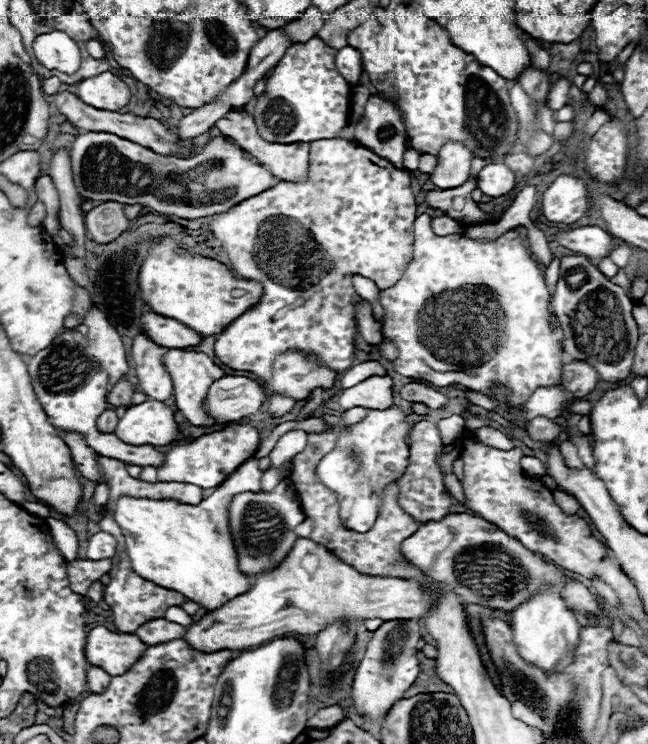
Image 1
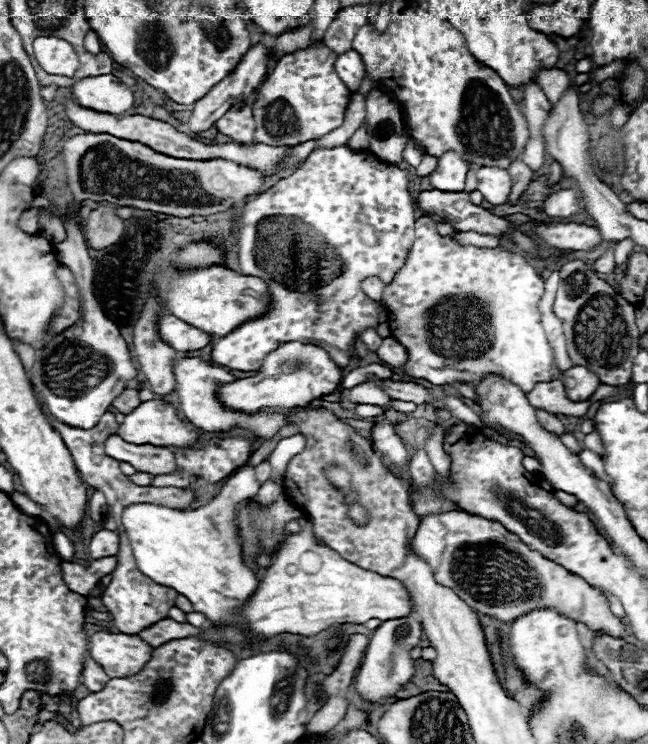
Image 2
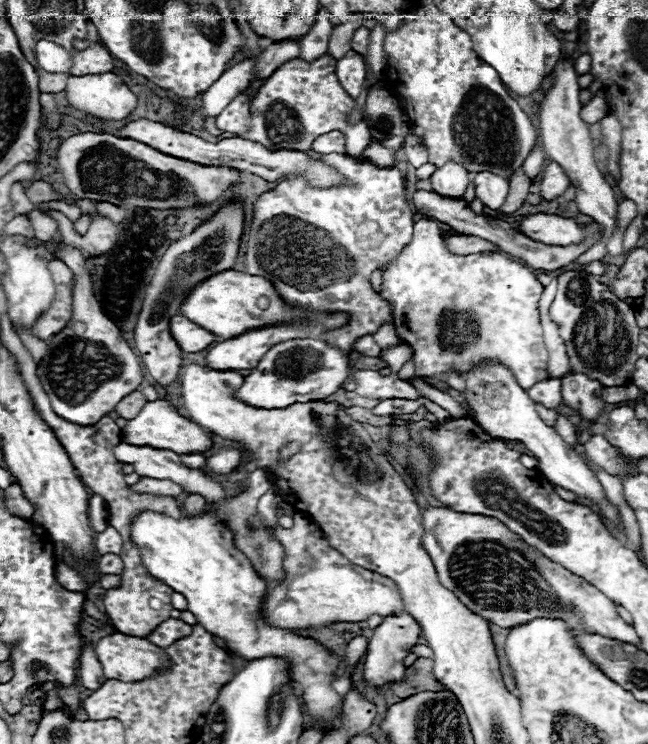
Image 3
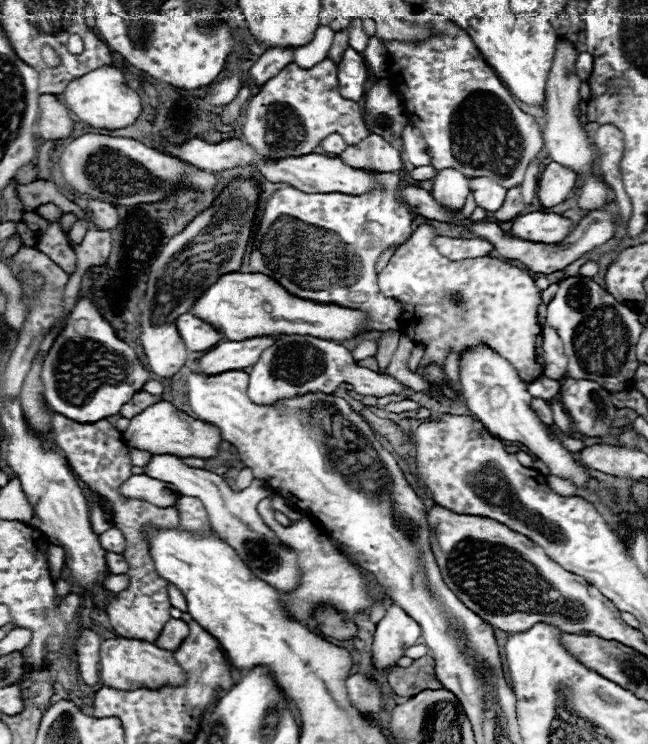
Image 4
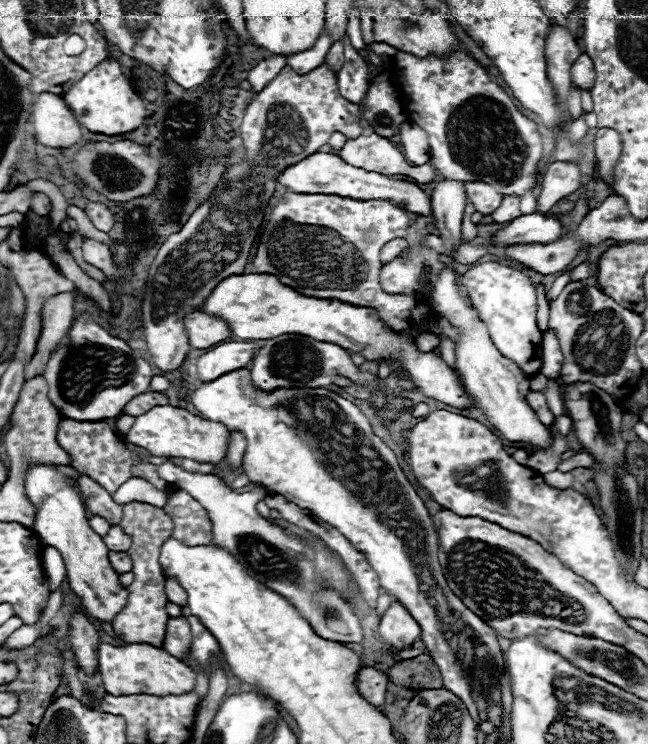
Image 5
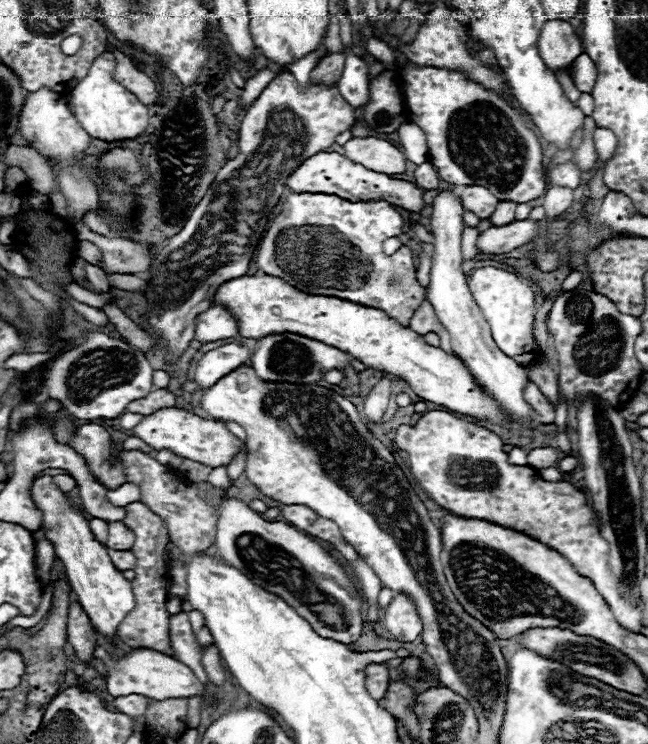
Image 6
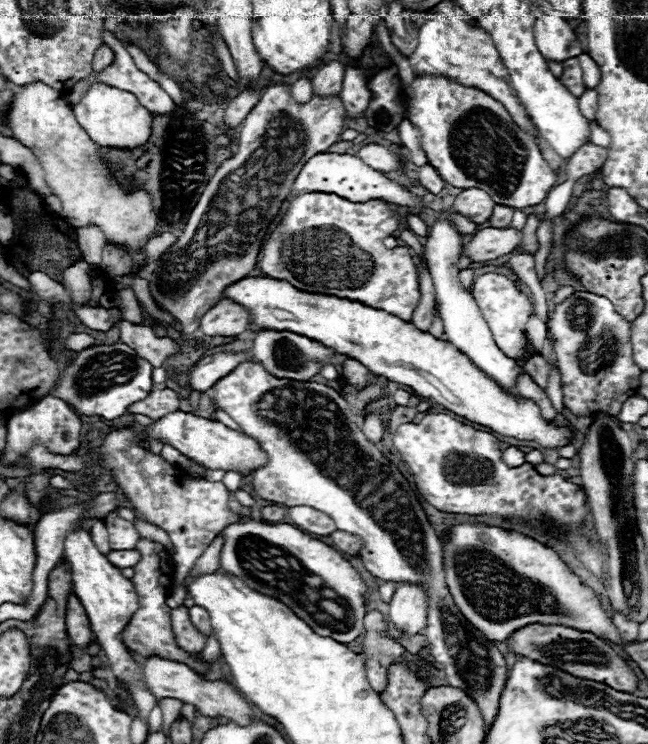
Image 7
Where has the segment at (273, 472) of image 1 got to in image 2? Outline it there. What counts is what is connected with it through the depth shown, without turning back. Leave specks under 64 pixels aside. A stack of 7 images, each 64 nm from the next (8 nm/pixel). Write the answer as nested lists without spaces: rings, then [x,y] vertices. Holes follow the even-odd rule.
[[[266,480],[260,488],[260,492],[256,494],[256,500],[258,502],[274,502],[278,492],[280,492],[280,484],[274,482],[274,480]]]

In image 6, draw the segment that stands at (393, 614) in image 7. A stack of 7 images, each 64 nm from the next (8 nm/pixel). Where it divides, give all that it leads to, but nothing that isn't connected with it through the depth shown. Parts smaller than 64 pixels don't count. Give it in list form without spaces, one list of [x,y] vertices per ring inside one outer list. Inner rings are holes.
[[[396,594],[388,604],[382,624],[392,634],[392,640],[398,642],[414,642],[422,632],[420,616],[416,614],[414,604],[404,594]]]

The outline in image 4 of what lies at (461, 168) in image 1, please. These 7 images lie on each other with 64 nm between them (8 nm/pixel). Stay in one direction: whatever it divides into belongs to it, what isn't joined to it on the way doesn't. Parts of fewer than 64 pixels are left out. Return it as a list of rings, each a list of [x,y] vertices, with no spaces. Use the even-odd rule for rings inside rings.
[[[456,168],[438,170],[438,174],[434,176],[432,196],[448,208],[462,208],[470,190],[468,182],[470,178],[462,176],[462,172],[458,172]]]

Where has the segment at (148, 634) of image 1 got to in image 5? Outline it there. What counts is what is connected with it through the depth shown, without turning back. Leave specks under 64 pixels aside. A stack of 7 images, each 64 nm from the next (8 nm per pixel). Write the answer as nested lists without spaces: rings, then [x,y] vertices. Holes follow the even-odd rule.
[[[182,616],[170,618],[168,626],[166,626],[166,636],[164,636],[162,648],[168,650],[172,656],[182,658],[190,648],[190,640],[192,640],[192,634],[190,634],[190,624],[186,622],[186,618],[182,618]]]

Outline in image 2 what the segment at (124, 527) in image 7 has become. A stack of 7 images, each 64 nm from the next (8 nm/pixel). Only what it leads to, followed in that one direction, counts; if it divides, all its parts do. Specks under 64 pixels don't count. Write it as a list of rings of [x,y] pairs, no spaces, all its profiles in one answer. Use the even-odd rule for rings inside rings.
[[[100,530],[90,540],[90,556],[94,560],[104,558],[104,556],[116,556],[118,544],[120,544],[118,534],[114,534],[110,530]]]

